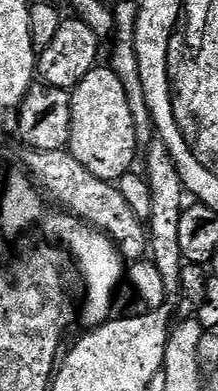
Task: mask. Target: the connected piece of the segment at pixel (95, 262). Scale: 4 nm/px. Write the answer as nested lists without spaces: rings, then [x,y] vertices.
[[[64,216],[57,218],[55,221],[55,237],[60,241],[58,244],[69,254],[73,265],[79,268],[80,275],[83,276],[81,321],[84,321],[87,327],[101,325],[112,316],[111,304],[115,301],[115,292],[118,291],[119,284],[121,286],[124,284],[124,257],[115,242],[108,238],[106,234],[92,228],[86,222],[79,220],[78,217]]]

